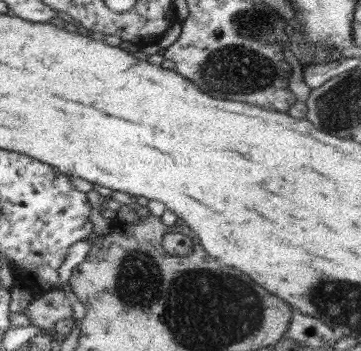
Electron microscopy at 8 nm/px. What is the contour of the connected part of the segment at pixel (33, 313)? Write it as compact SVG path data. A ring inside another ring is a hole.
M58 289L35 297L22 313L30 318L32 325L52 332L58 320L73 318L70 300Z

